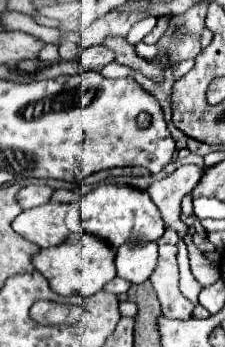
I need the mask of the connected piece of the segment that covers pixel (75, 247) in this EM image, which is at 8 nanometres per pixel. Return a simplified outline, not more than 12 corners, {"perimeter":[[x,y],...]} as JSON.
{"perimeter":[[84,233],[32,257],[58,295],[92,297],[117,249]]}

